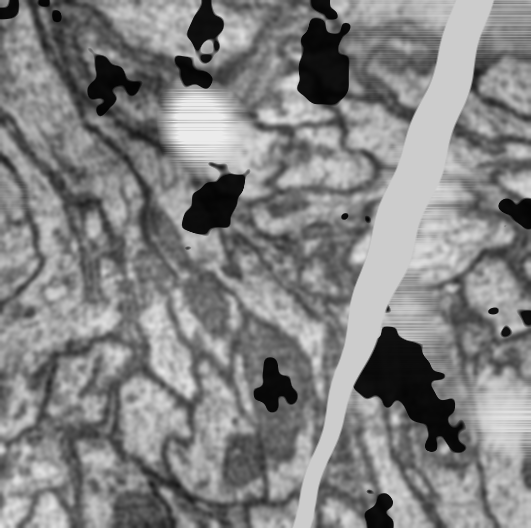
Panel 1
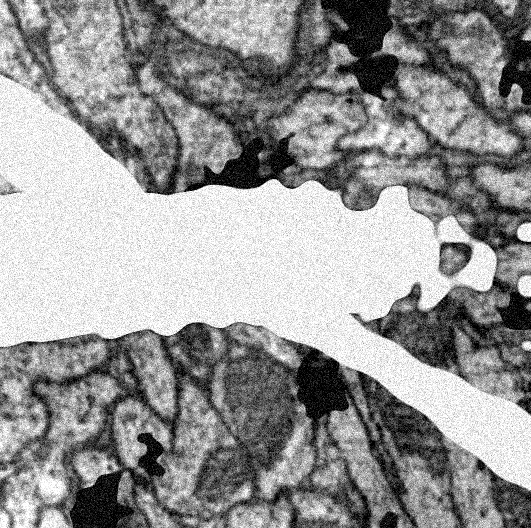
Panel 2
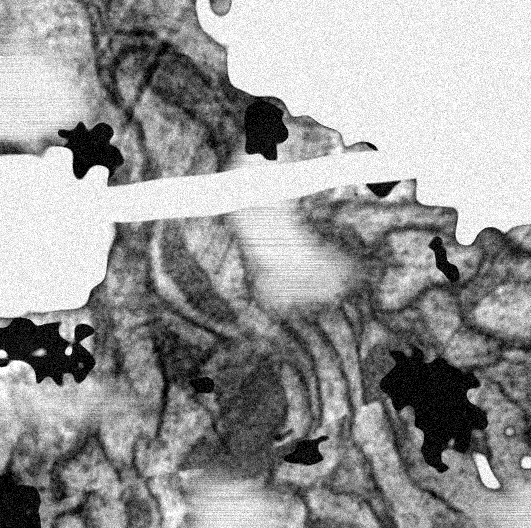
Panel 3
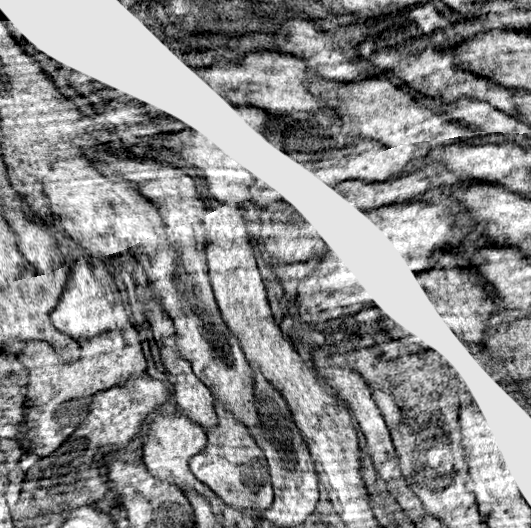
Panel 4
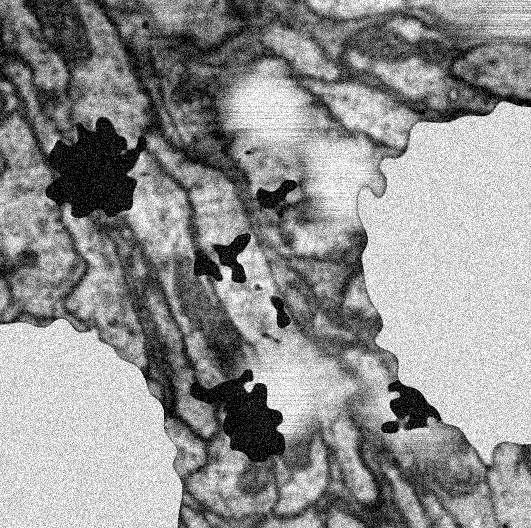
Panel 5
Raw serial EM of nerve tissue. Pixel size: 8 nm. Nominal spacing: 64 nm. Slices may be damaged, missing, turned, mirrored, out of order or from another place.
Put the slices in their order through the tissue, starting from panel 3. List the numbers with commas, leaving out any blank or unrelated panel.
3, 2, 1, 5, 4

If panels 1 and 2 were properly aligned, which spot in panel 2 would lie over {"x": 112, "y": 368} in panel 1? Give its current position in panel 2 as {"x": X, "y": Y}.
{"x": 108, "y": 400}

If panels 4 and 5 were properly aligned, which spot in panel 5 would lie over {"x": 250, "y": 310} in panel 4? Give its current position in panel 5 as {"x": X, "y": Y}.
{"x": 267, "y": 321}

